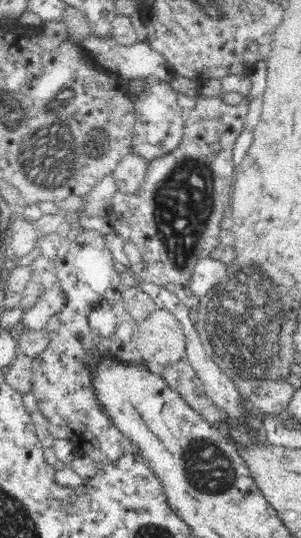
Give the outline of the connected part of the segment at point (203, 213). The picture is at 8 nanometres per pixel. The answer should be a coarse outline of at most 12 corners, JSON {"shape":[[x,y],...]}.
{"shape":[[203,96],[183,141],[112,195],[146,269],[198,308],[248,106]]}

